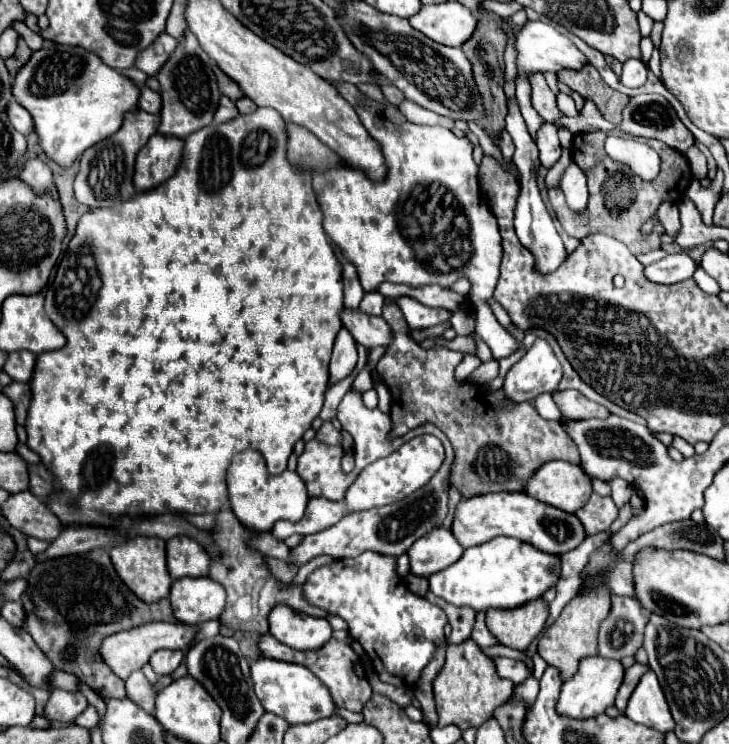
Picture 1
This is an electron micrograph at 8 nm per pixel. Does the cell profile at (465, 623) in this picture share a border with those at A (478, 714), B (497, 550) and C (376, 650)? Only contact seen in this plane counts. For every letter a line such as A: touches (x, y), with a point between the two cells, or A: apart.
A: touches (460, 642)
B: touches (451, 603)
C: touches (438, 606)

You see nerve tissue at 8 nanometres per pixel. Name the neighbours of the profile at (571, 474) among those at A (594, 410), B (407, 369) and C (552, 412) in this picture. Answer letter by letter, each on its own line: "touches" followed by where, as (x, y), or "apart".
A: apart
B: touches (543, 465)
C: apart

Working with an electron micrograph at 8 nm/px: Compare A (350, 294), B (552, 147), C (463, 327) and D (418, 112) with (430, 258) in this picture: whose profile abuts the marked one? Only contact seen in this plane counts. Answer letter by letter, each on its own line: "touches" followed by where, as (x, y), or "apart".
A: touches (353, 266)
B: apart
C: touches (474, 318)
D: touches (430, 125)

